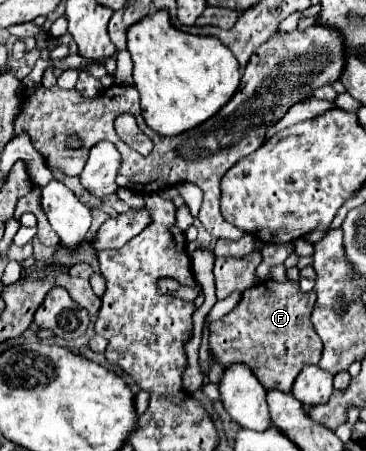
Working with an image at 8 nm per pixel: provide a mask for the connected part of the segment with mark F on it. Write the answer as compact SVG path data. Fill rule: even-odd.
M270 280L270 286L266 282L260 282L260 284L248 288L242 294L242 300L238 302L238 306L230 314L226 314L224 318L212 322L210 350L214 352L216 360L222 366L228 366L230 362L248 364L250 370L254 372L254 376L260 380L260 384L266 390L278 388L282 392L290 392L290 388L294 384L294 378L298 376L302 366L316 364L322 356L322 340L318 338L318 334L316 334L316 330L310 322L314 302L316 302L314 292L300 292L298 282L280 284L276 280Z

